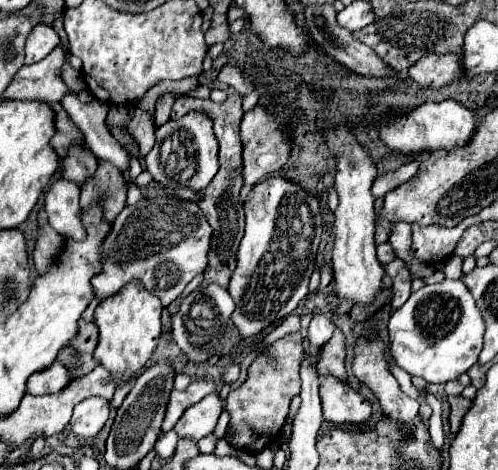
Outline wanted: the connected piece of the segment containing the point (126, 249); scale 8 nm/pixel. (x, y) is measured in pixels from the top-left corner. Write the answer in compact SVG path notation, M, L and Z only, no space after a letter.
M142 198L138 204L126 206L112 222L112 230L100 246L102 270L90 280L96 298L110 298L126 284L140 282L144 290L160 298L162 306L168 306L182 294L186 284L206 268L210 236L212 228L194 202Z

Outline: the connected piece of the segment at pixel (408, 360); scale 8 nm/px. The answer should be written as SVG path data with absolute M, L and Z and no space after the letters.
M446 278L440 284L428 284L412 292L388 320L390 354L396 364L408 374L420 376L432 384L456 380L476 364L482 350L482 336L482 314L462 280Z

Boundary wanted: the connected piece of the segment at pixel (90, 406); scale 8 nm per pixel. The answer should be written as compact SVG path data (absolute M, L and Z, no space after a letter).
M100 396L86 398L80 404L76 404L70 420L70 430L78 438L94 438L106 424L108 414L110 414L110 408L106 398L100 398Z

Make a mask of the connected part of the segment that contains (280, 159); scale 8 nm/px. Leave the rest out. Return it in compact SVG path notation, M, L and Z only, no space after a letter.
M254 106L248 114L244 114L242 124L240 124L240 138L242 138L242 177L244 185L240 191L240 199L245 202L250 188L258 182L262 182L264 178L270 176L270 172L280 170L288 156L290 156L290 142L280 126L280 122L276 122L274 116L270 116L262 106Z

